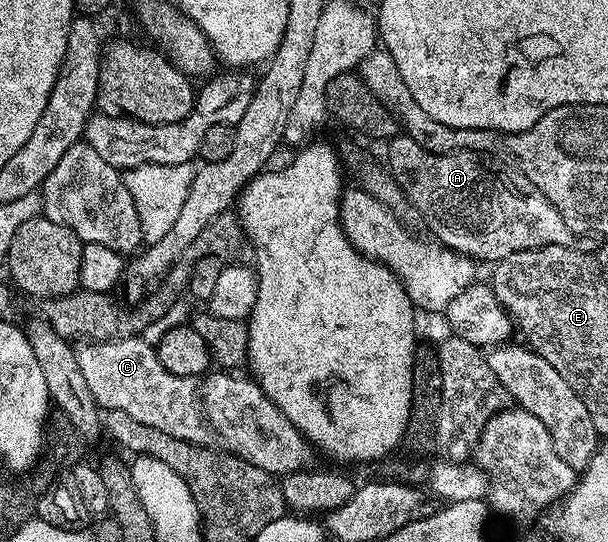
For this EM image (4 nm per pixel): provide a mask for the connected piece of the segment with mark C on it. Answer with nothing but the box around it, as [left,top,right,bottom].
[76,337,210,444]

